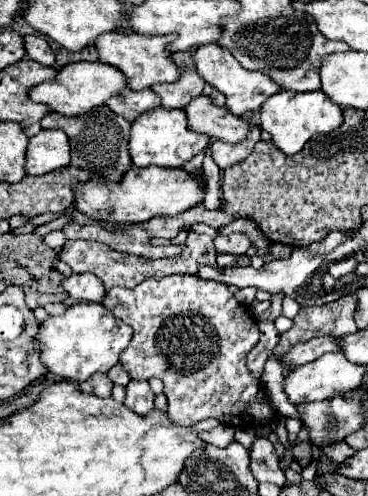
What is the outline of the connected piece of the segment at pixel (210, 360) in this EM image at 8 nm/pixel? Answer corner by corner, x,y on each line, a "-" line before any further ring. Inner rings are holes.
173,274
165,278
149,278
133,290
111,288
101,304
133,328
133,338
121,354
123,368
133,380
149,380
151,376
163,380
165,396
169,400
169,418
175,424
193,426
207,418
215,418
221,424
239,424
243,420
271,422
277,418
277,406
267,396
263,382
247,368
247,354
259,342
257,322
249,308
239,304
225,284
187,274

